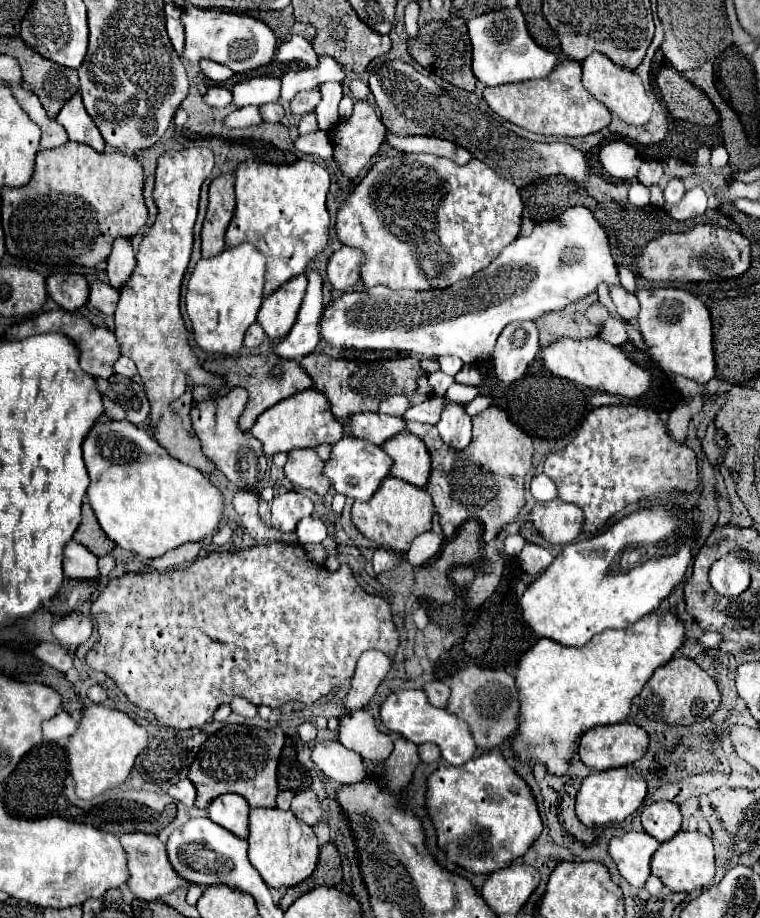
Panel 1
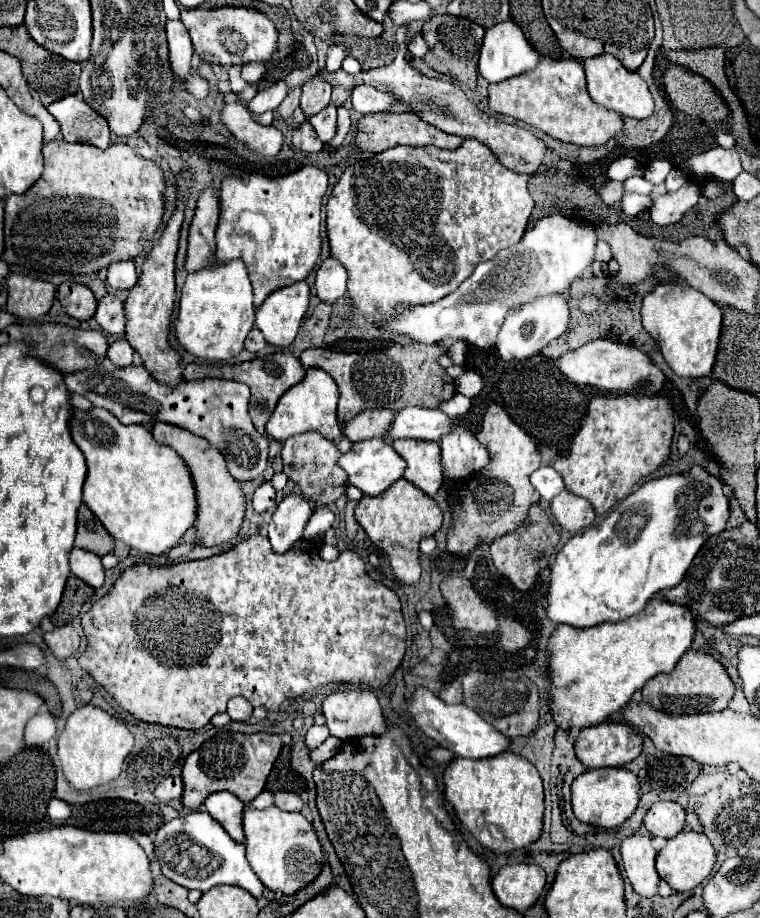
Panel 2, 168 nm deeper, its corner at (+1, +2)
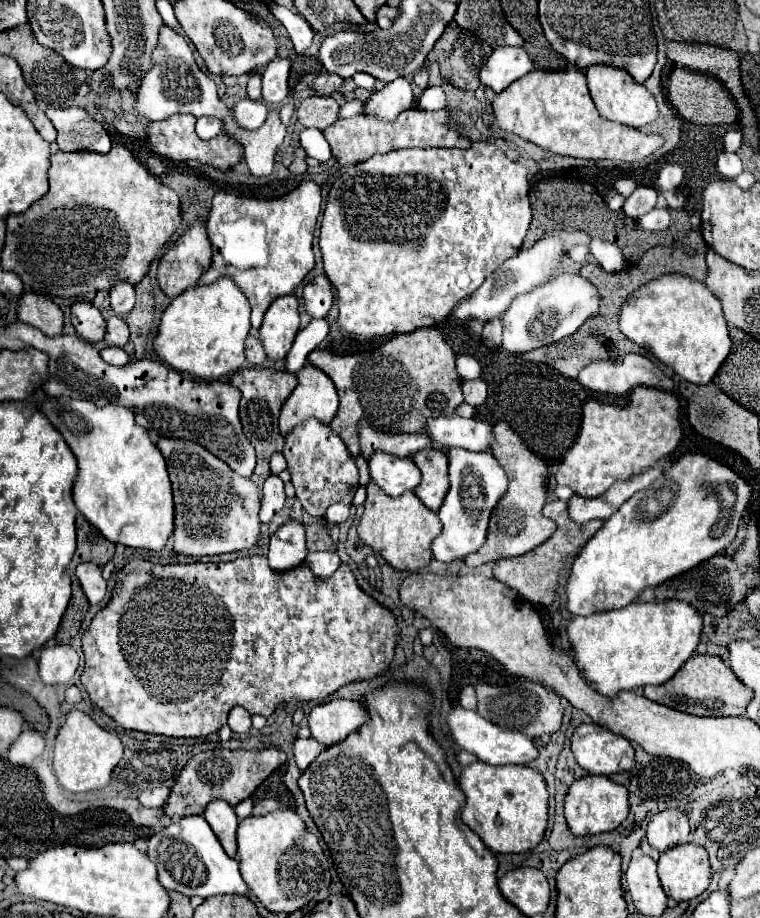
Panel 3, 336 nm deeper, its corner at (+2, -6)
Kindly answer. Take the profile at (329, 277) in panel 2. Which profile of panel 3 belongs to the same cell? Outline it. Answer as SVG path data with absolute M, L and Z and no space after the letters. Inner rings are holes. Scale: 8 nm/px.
M324 274L312 278L304 286L304 310L312 318L326 318L332 306L332 298L332 284Z

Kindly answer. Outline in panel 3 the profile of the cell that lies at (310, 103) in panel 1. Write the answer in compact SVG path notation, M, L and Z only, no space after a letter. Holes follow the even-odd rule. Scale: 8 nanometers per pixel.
M310 96L298 106L298 120L302 126L312 126L318 130L326 130L338 120L340 106L332 96Z

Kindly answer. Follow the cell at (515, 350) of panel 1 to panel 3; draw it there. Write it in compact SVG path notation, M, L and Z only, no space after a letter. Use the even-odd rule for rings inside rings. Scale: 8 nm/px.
M560 272L546 284L512 300L510 308L502 318L504 324L502 346L518 354L572 336L586 320L598 314L598 304L600 304L598 288L588 278L580 276L580 272Z

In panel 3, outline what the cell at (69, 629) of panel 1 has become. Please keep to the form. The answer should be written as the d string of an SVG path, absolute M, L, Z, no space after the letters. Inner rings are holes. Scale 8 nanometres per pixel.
M68 644L44 646L40 650L40 678L46 684L68 684L78 670L78 654Z

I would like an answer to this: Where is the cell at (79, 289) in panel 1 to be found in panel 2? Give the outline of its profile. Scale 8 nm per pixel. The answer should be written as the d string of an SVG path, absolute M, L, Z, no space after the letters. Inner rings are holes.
M63 282L57 288L57 298L67 310L67 314L75 320L89 320L95 314L97 300L93 292L77 282Z

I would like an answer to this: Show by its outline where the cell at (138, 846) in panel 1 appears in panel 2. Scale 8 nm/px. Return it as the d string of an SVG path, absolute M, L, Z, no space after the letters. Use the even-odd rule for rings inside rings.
M133 832L131 834L133 836L133 840L145 850L145 854L147 854L147 858L151 860L151 862L155 862L157 858L155 858L155 850L153 850L153 840L149 838L149 834L143 834L143 832Z

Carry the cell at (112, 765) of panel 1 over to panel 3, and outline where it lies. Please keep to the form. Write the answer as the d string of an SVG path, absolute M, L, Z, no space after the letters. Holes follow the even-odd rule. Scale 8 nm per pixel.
M74 708L66 714L54 742L54 772L68 792L100 790L110 782L114 766L122 760L122 752L124 748L116 734L106 732L88 714Z

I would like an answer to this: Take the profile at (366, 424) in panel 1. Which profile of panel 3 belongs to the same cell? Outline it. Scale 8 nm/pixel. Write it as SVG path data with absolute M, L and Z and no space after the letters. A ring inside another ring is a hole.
M456 414L428 420L426 434L444 448L458 446L472 452L486 452L496 440L490 422L478 418L460 418Z

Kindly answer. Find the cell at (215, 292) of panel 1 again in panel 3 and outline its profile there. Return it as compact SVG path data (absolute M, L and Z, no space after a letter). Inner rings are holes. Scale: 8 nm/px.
M220 278L208 286L194 286L176 296L162 312L152 348L162 362L174 370L188 372L200 380L230 376L244 364L244 340L250 332L250 304L240 288Z

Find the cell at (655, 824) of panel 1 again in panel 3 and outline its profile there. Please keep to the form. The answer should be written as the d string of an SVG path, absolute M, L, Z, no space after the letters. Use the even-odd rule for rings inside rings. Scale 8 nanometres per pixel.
M664 810L656 814L648 824L648 844L660 852L690 842L688 816L680 810Z

